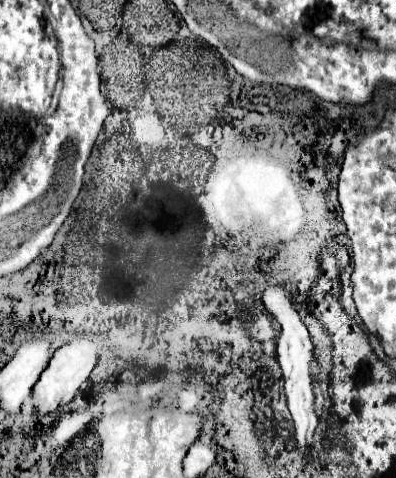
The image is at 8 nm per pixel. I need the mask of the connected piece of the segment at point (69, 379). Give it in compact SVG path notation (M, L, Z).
M76 337L70 343L66 343L64 347L60 347L32 389L34 409L38 411L38 415L48 415L48 413L56 411L58 407L70 403L76 397L80 383L88 379L92 369L94 369L94 353L92 353L90 337Z

